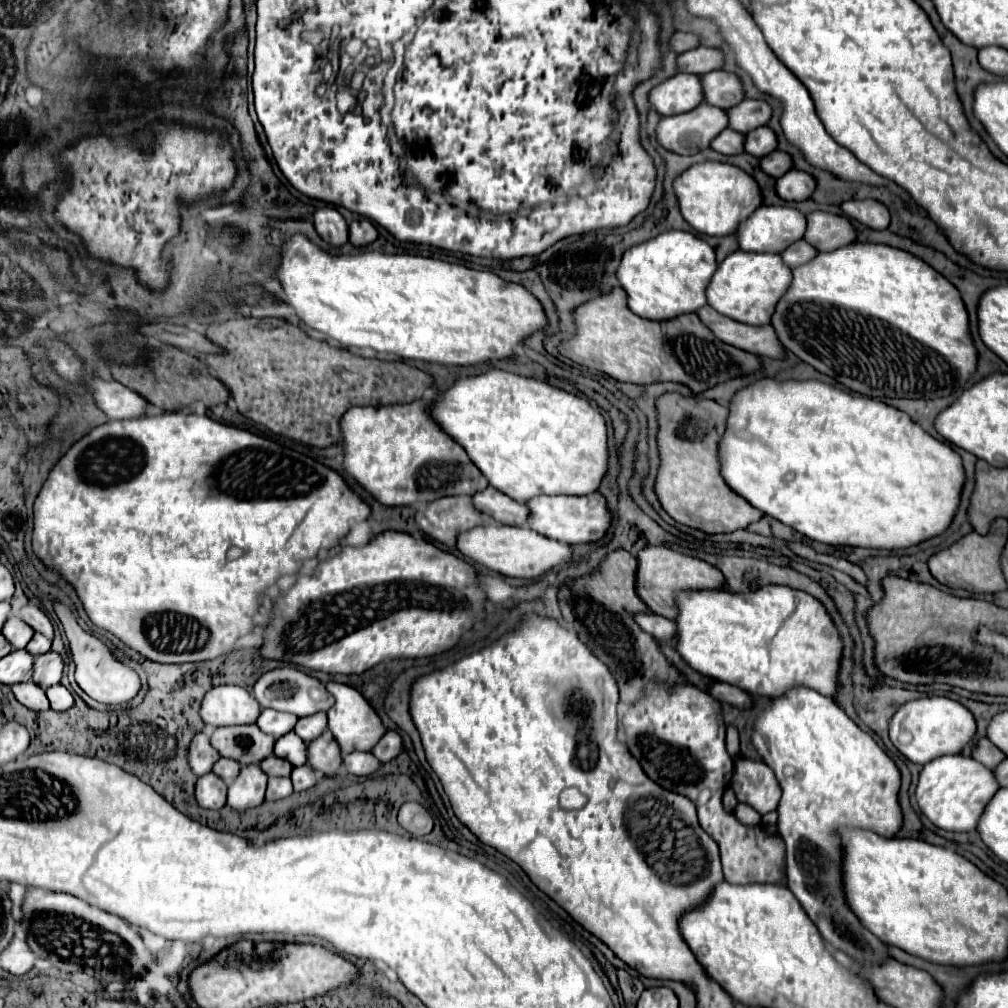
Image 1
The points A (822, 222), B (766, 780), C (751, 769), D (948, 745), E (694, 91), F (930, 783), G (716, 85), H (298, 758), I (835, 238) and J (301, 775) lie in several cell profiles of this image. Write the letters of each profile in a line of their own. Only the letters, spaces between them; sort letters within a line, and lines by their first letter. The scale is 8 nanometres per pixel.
A I
B C
D
E
F
G
H
J

